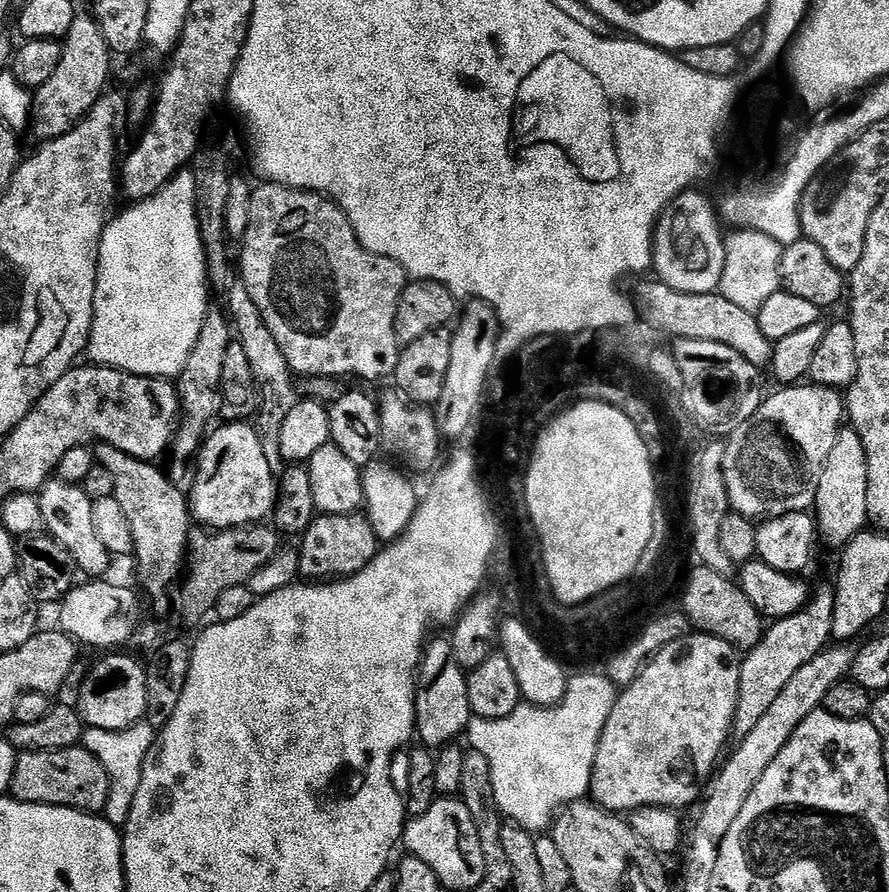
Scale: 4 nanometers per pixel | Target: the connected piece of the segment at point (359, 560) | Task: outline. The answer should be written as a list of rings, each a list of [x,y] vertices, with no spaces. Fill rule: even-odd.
[[[351,512],[348,516],[317,514],[299,544],[300,576],[308,582],[331,582],[353,576],[366,567],[378,551],[374,528],[360,512]]]

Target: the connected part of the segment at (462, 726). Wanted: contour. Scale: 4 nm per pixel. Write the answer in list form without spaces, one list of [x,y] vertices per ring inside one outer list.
[[[447,639],[434,640],[422,653],[422,671],[418,676],[420,685],[416,689],[415,735],[418,740],[420,736],[419,743],[429,750],[439,750],[459,741],[467,733],[468,723],[473,718],[465,669],[452,659],[452,646]]]

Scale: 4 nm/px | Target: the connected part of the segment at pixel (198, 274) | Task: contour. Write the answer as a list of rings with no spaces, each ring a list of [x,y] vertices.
[[[175,183],[168,184],[161,192],[156,192],[148,200],[133,203],[132,208],[125,210],[121,216],[113,215],[107,221],[104,233],[100,239],[100,253],[98,254],[98,278],[96,279],[96,293],[94,294],[94,318],[92,319],[92,333],[88,339],[86,356],[91,363],[102,368],[117,368],[135,376],[145,375],[144,360],[176,360],[182,362],[190,358],[190,350],[194,350],[194,342],[198,342],[198,334],[202,334],[202,322],[210,311],[208,304],[208,263],[204,257],[204,246],[199,242],[180,244],[176,237],[176,187]]]

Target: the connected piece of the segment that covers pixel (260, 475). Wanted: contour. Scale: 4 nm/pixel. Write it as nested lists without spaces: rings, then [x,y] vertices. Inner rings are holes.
[[[224,422],[219,426],[207,433],[195,461],[196,477],[192,480],[192,492],[187,493],[193,521],[208,530],[241,528],[267,521],[276,506],[278,482],[274,469],[266,462],[266,452],[255,427],[248,422]]]

